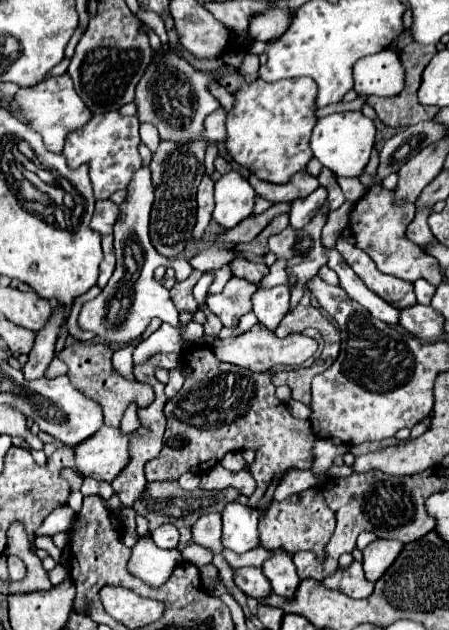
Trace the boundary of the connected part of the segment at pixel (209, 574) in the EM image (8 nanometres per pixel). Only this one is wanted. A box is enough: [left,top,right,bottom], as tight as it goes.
[200,563,220,593]

